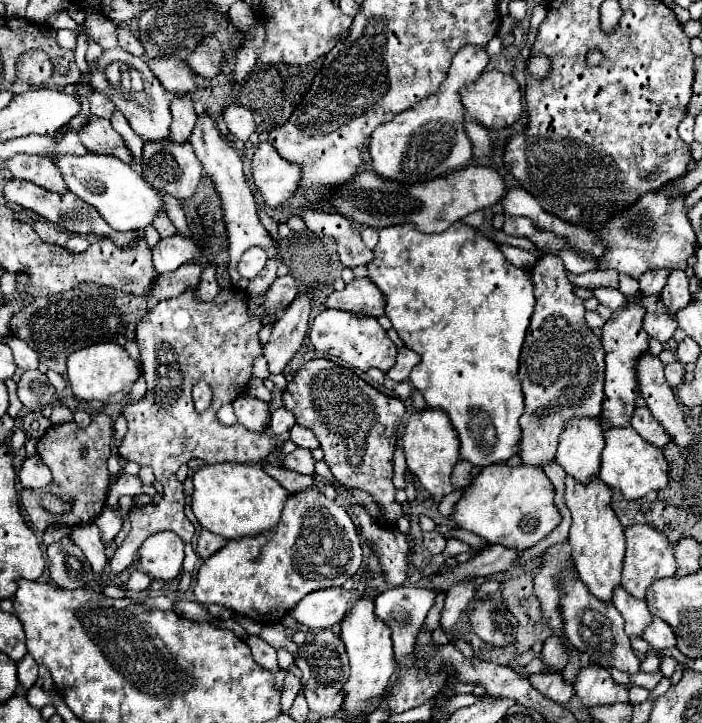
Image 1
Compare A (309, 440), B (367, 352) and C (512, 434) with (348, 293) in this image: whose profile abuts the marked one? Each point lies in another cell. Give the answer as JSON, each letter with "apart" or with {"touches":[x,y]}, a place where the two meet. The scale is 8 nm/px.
{"A":"apart","B":{"touches":[351,312]},"C":{"touches":[380,290]}}

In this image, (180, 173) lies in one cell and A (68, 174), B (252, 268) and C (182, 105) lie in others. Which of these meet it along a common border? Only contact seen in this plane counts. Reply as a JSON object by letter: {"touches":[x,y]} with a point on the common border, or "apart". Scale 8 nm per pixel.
{"A":{"touches":[147,181]},"B":"apart","C":{"touches":[178,142]}}

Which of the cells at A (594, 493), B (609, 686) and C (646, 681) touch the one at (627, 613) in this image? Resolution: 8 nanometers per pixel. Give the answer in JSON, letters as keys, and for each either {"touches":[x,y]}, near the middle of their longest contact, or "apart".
{"A":{"touches":[613,592]},"B":"apart","C":"apart"}

